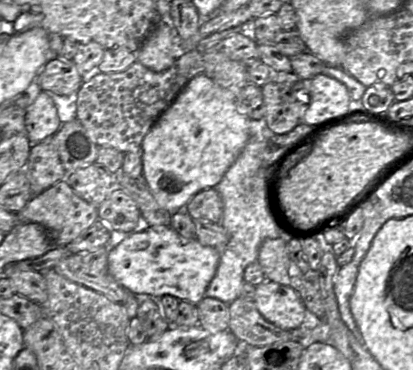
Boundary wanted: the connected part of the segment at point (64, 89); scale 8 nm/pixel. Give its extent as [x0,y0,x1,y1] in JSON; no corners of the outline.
[37,58,82,95]

